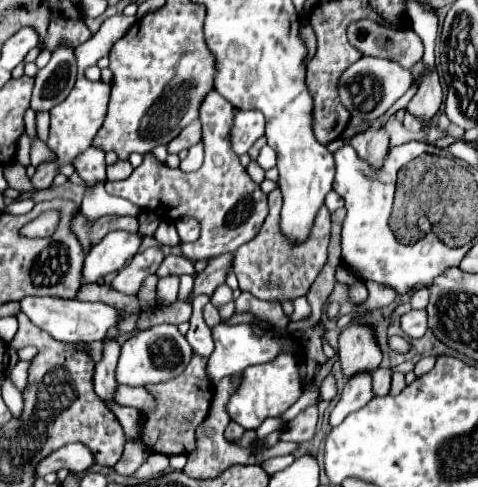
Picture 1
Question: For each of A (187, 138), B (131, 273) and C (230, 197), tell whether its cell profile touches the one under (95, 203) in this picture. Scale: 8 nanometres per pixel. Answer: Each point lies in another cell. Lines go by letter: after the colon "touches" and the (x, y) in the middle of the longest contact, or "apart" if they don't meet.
A: apart
B: apart
C: touches (121, 197)

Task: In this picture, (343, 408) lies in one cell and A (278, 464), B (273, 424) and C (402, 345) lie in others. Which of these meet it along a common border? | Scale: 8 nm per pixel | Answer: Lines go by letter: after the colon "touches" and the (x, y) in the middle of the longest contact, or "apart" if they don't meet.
A: apart
B: apart
C: apart

